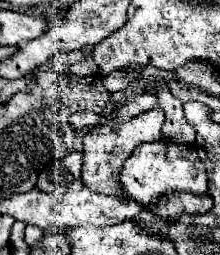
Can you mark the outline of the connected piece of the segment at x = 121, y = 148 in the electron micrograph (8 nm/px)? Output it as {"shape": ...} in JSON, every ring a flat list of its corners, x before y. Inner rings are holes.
{"shape":[[154,108,150,112,144,112,142,116,136,116,128,122,108,122,102,126,92,128,84,136,84,164,82,164,82,182,88,188,94,188,94,192,110,192,110,194,122,194,120,186,120,170,126,158,134,152,134,148,142,142,154,142,162,138,162,124,164,124,164,112,162,108]]}

